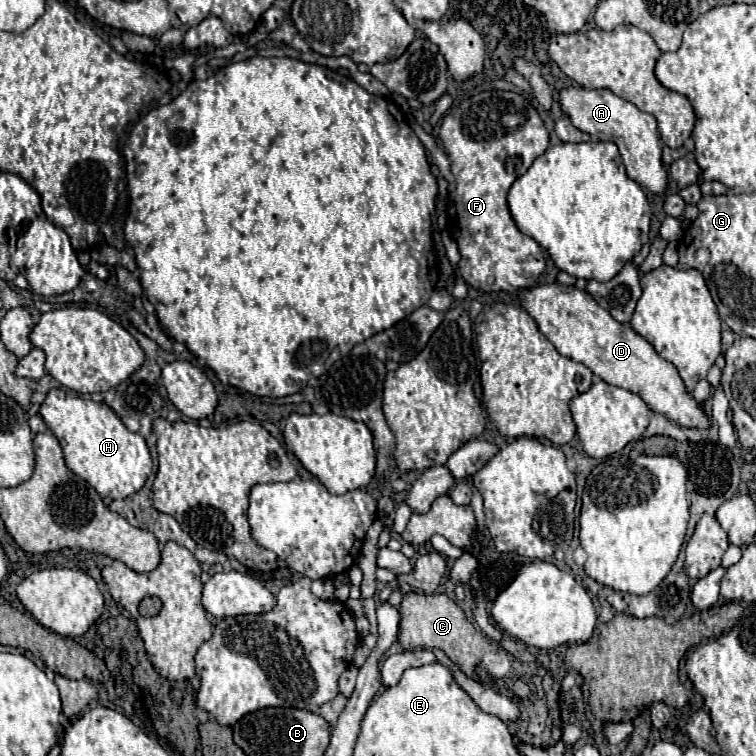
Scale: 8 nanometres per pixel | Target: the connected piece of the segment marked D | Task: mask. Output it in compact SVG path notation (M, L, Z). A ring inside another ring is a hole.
M553 282L523 290L519 300L529 316L537 320L539 330L551 340L561 356L585 364L607 384L639 394L653 412L667 416L681 428L711 428L711 420L707 418L705 408L685 388L677 368L661 358L655 348L631 326L613 320L611 314L597 306L597 302L585 290Z

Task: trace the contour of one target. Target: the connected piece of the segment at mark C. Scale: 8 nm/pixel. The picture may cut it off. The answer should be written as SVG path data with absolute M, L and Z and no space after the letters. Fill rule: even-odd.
M409 592L403 596L403 602L399 606L399 614L401 614L401 624L399 624L399 642L405 650L415 650L415 648L439 648L443 650L449 660L463 670L469 678L489 684L487 678L491 680L499 680L499 678L521 678L521 680L529 680L531 676L527 674L525 662L513 658L505 648L501 648L497 642L485 638L481 632L477 632L477 628L467 620L465 612L455 604L455 600L451 600L447 594L415 594ZM491 652L497 660L497 670L495 674L491 672ZM503 656L507 656L507 670L501 676L501 666L499 662L503 660ZM515 660L519 662L515 666Z

